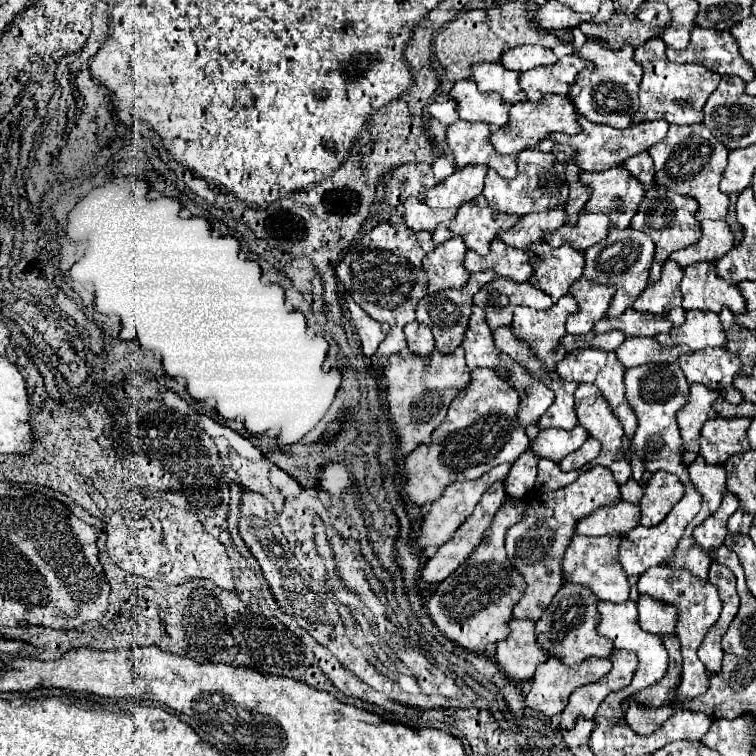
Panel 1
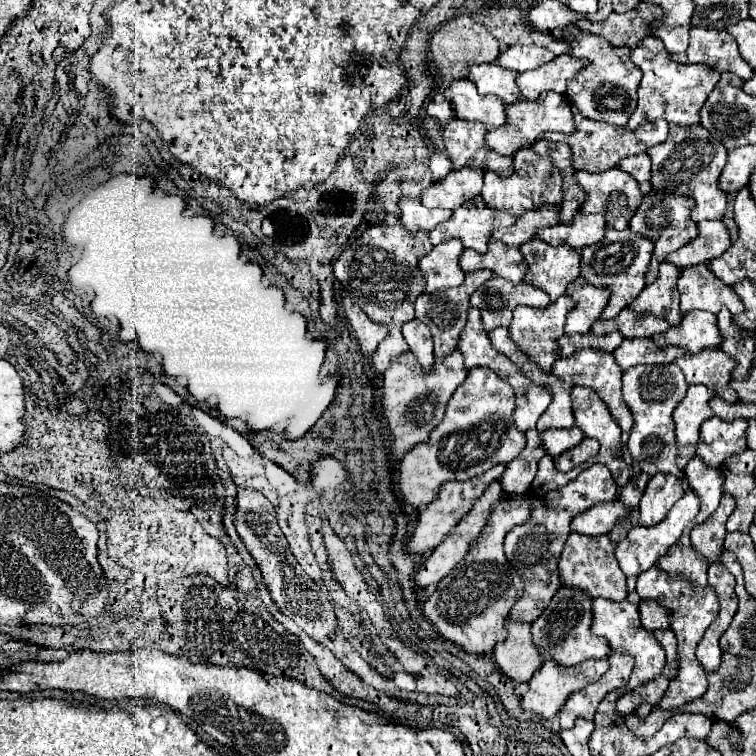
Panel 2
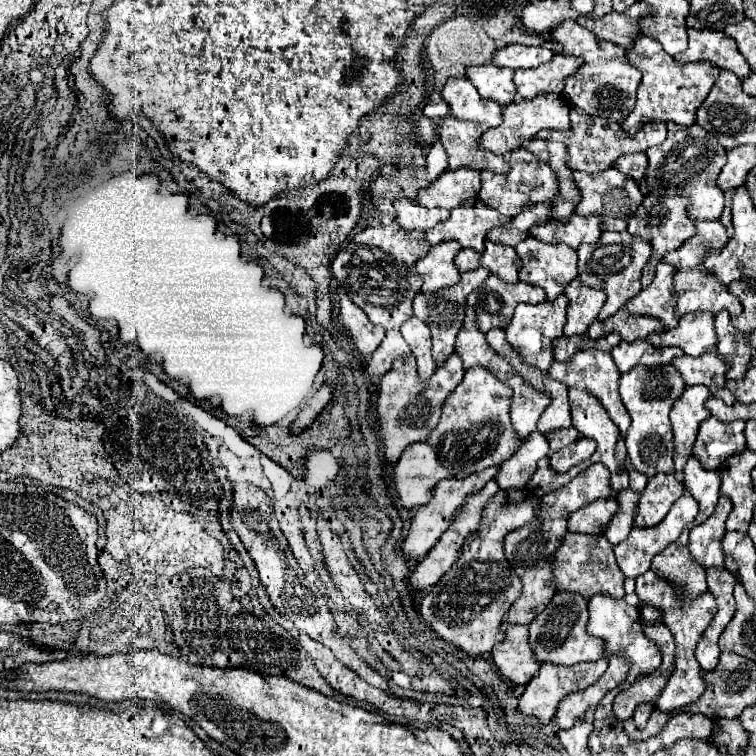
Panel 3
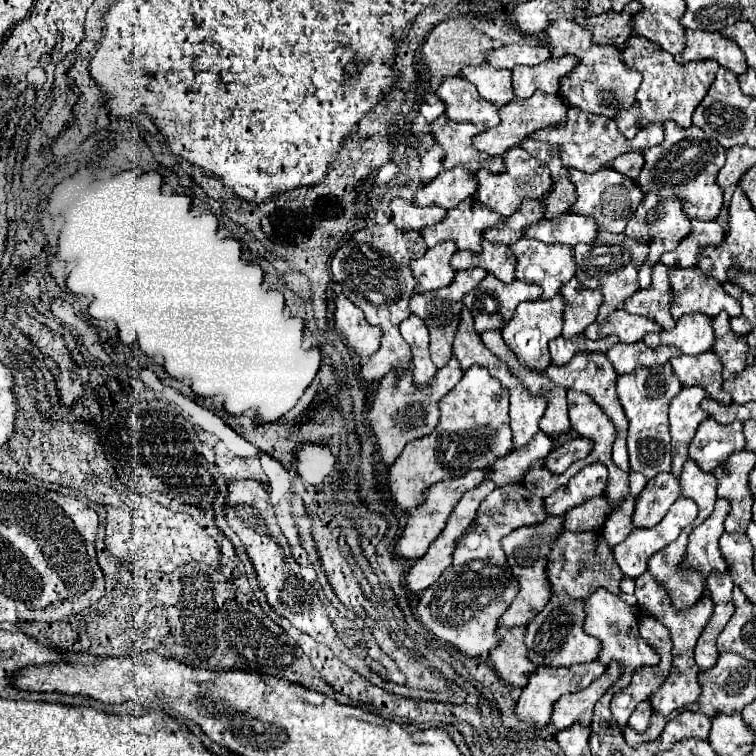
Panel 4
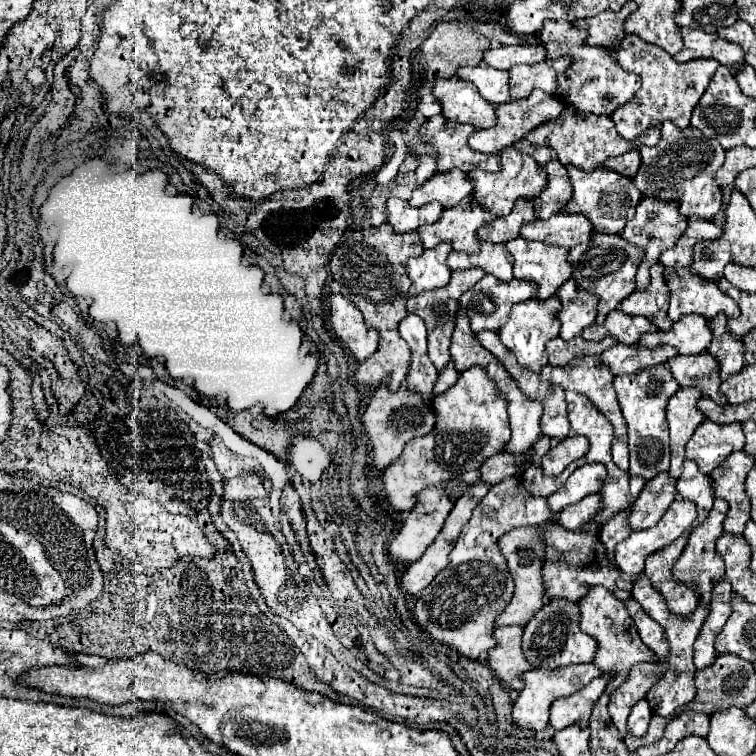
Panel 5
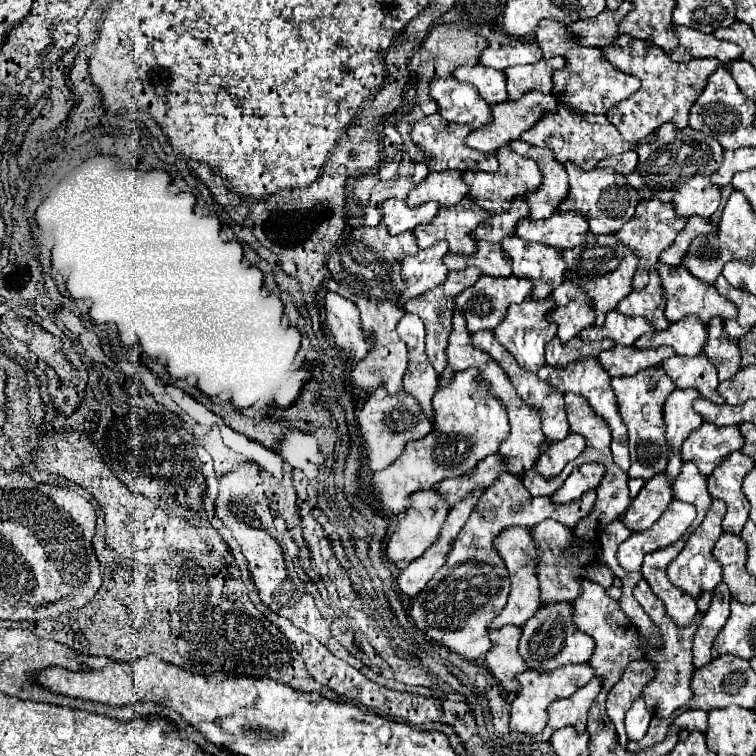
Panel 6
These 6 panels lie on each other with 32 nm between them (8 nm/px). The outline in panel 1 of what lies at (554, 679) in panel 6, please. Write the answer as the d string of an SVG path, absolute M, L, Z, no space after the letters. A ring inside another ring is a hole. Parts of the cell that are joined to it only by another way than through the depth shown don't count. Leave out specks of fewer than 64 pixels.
M548 658L544 664L540 664L540 668L536 668L536 674L532 678L532 688L526 694L526 708L532 708L536 712L542 712L546 718L552 718L556 714L560 714L570 698L570 694L576 688L582 688L586 684L600 680L612 668L608 658L592 658L592 660L584 660L582 664L576 666L564 666L560 664L556 658Z

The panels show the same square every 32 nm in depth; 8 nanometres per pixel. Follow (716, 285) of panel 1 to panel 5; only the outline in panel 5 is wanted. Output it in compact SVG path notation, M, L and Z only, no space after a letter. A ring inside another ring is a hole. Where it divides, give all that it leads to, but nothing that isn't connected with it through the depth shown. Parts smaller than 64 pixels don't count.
M664 266L664 280L670 290L668 318L674 322L684 314L698 314L704 320L712 320L720 312L724 312L726 318L736 318L740 314L736 302L724 296L716 282L708 282L688 268Z

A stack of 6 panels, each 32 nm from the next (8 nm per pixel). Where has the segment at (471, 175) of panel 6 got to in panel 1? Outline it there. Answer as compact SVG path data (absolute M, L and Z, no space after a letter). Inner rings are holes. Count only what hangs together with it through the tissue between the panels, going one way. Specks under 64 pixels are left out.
M528 148L518 152L518 176L514 180L506 180L494 170L488 170L486 174L486 186L484 186L484 198L488 204L500 212L518 214L524 216L528 212L542 212L548 208L564 206L564 200L568 198L568 182L564 176L564 168L556 164L556 158L548 152L538 152L536 148Z

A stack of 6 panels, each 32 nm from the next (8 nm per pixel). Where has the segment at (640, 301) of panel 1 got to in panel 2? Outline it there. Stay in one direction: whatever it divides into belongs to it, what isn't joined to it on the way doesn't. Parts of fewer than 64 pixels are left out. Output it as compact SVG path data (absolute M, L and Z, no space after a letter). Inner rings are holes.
M662 262L658 268L658 278L654 284L646 286L630 304L628 308L636 314L652 314L664 318L670 326L680 324L682 316L678 312L678 298L676 296L676 276L680 270L674 264Z

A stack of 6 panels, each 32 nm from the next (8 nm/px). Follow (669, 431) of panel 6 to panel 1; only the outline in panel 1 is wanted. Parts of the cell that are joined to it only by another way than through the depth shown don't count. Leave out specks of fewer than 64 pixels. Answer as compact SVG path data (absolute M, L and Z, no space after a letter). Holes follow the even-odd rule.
M692 384L684 408L680 408L676 414L676 422L684 444L684 464L690 464L698 454L698 438L702 424L710 418L716 418L716 412L712 410L712 402L716 398L716 390L710 390L704 384Z

